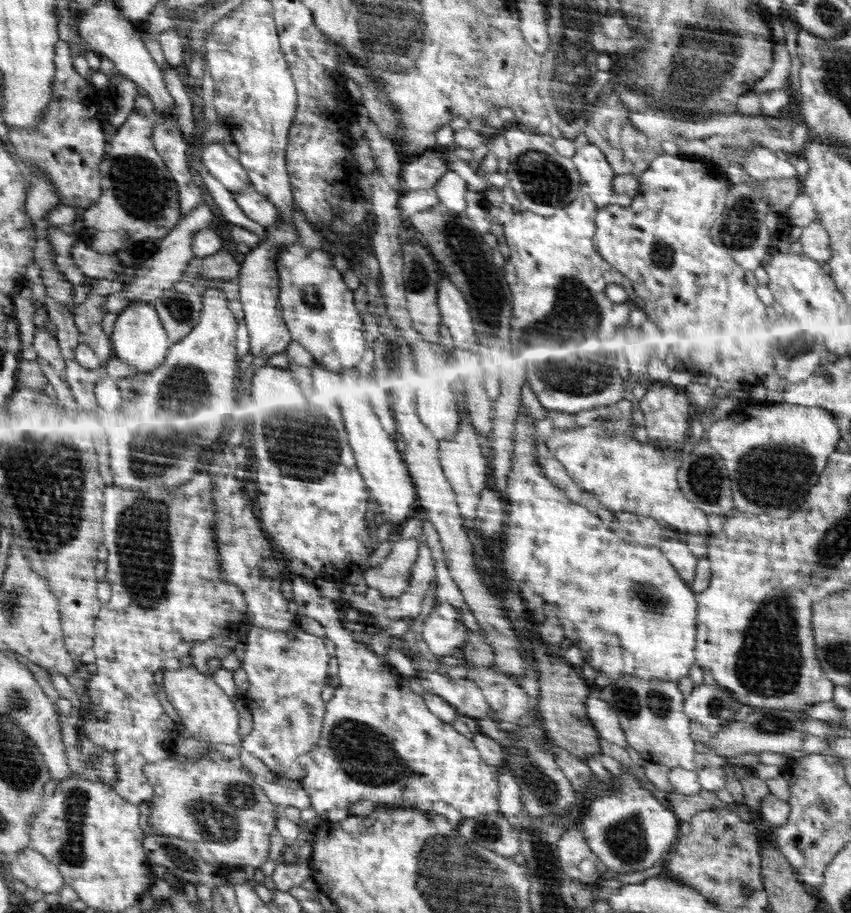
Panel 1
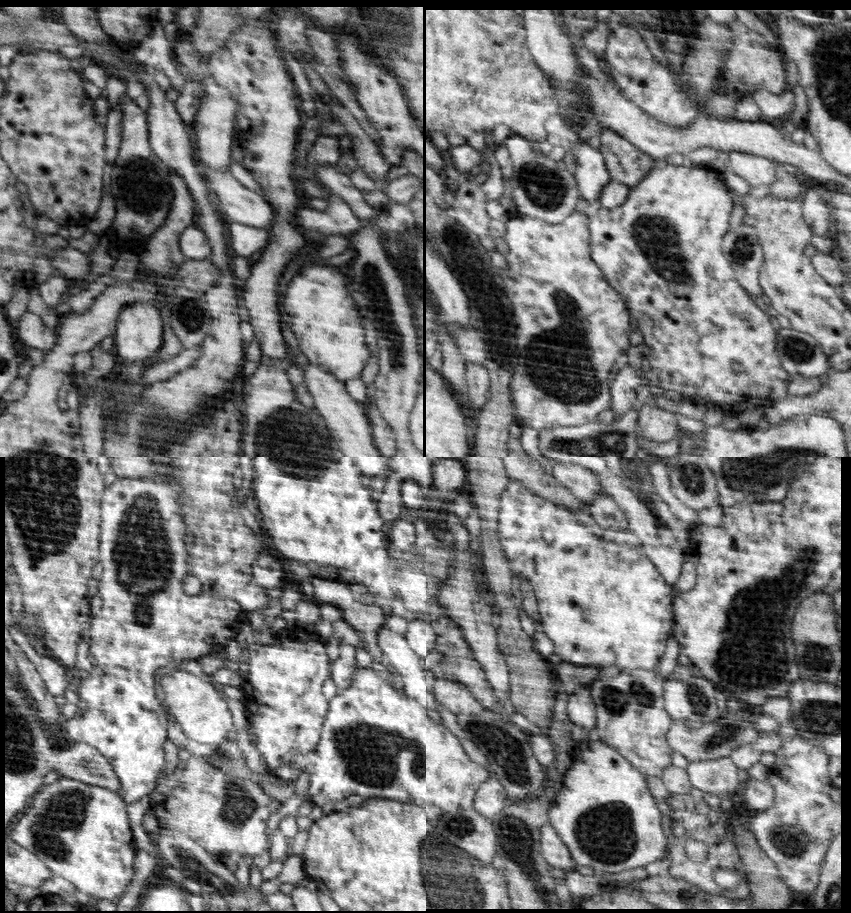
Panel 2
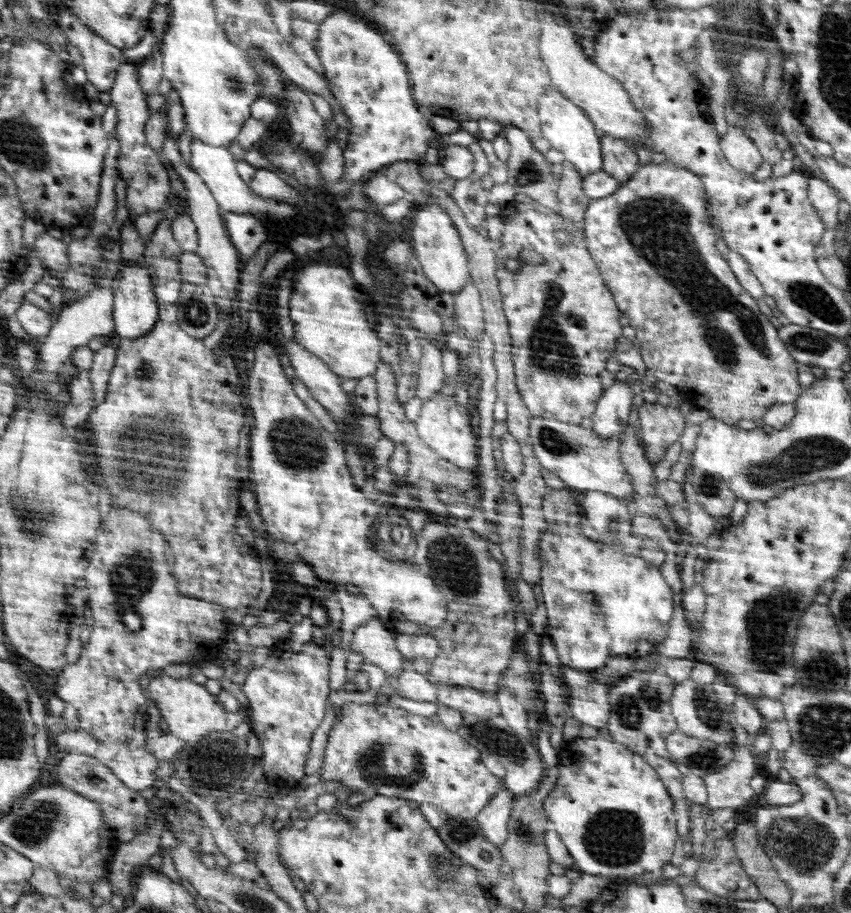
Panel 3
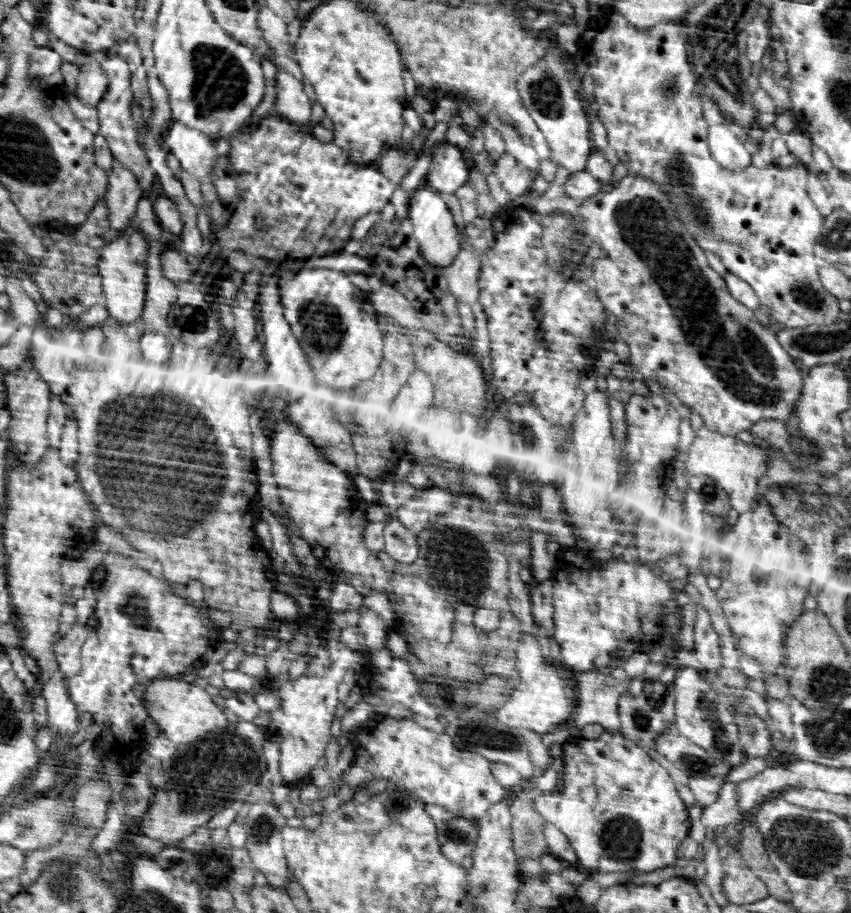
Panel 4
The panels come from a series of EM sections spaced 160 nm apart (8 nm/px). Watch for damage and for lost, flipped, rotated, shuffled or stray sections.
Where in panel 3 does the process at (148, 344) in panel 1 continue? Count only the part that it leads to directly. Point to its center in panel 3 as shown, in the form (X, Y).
(136, 308)

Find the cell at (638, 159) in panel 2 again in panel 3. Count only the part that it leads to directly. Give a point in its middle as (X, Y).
(620, 160)

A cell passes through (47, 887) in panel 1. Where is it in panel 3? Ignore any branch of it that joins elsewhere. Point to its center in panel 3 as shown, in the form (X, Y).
(3, 863)

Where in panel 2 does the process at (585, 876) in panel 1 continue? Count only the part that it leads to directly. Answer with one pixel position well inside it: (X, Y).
(556, 853)

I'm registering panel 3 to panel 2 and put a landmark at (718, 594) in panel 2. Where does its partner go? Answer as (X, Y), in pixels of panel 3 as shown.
(728, 599)

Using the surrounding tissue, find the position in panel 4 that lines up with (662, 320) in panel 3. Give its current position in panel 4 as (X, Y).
(656, 318)

